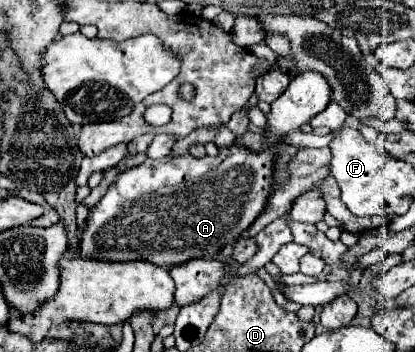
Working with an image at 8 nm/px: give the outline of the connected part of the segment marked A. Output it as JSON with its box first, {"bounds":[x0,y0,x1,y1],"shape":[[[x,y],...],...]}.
{"bounds":[79,72,329,268],"shape":[[[303,72],[299,76],[295,76],[289,84],[289,88],[271,104],[271,110],[267,112],[267,130],[265,130],[265,150],[251,150],[251,148],[245,148],[241,144],[231,144],[231,146],[225,146],[225,148],[219,148],[219,154],[217,156],[203,156],[203,158],[195,158],[191,156],[189,152],[183,154],[183,156],[167,156],[167,158],[161,158],[161,160],[147,160],[139,166],[133,166],[133,168],[127,168],[127,170],[121,170],[115,180],[111,182],[107,194],[91,208],[89,212],[89,218],[85,222],[85,228],[81,232],[81,238],[79,238],[79,254],[89,260],[103,260],[103,262],[135,262],[135,260],[147,260],[155,266],[161,266],[161,268],[173,268],[173,266],[179,266],[179,264],[185,264],[189,260],[195,260],[195,258],[205,258],[207,254],[215,256],[223,250],[225,244],[235,244],[237,238],[257,220],[257,216],[261,212],[265,212],[267,204],[269,204],[269,196],[273,194],[275,190],[275,164],[277,164],[277,156],[281,152],[281,144],[285,140],[285,136],[289,136],[291,132],[297,132],[303,124],[309,124],[319,112],[323,112],[329,104],[329,84],[325,78],[321,78],[321,74],[317,72]]]}

